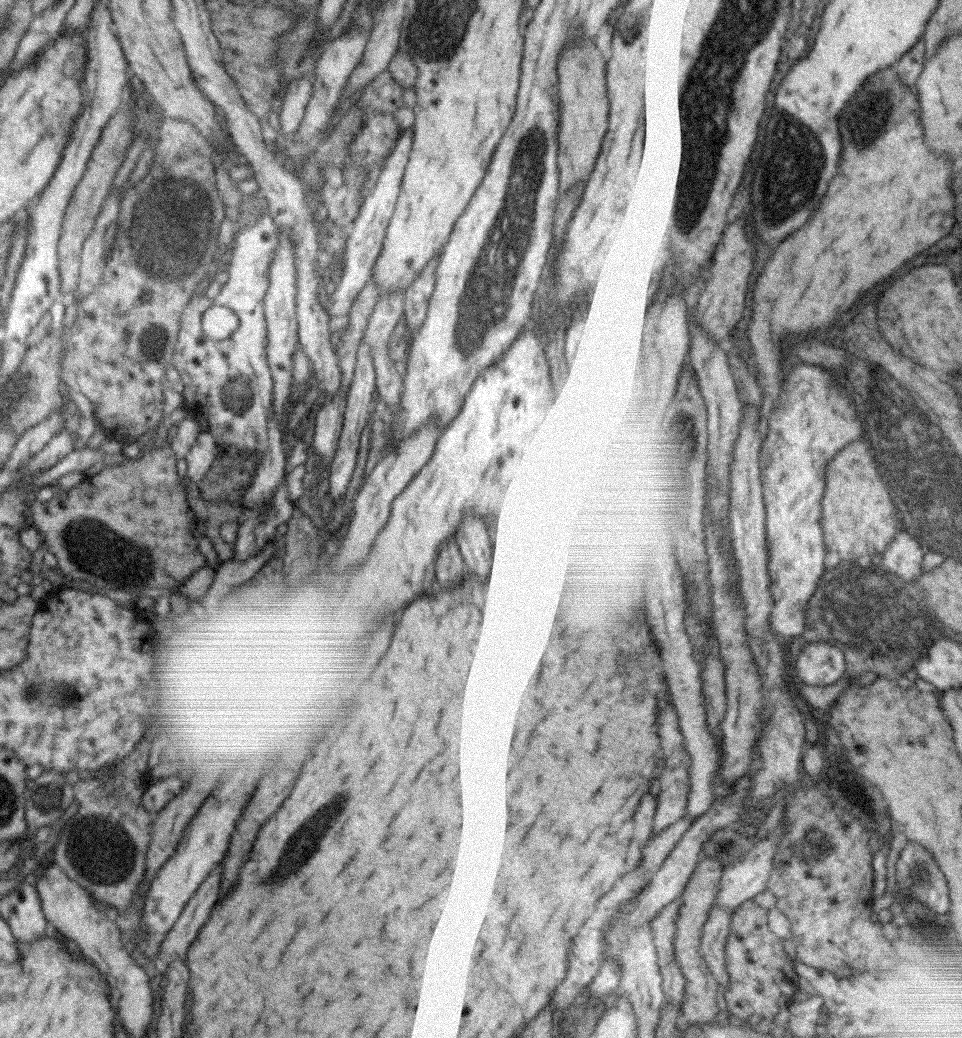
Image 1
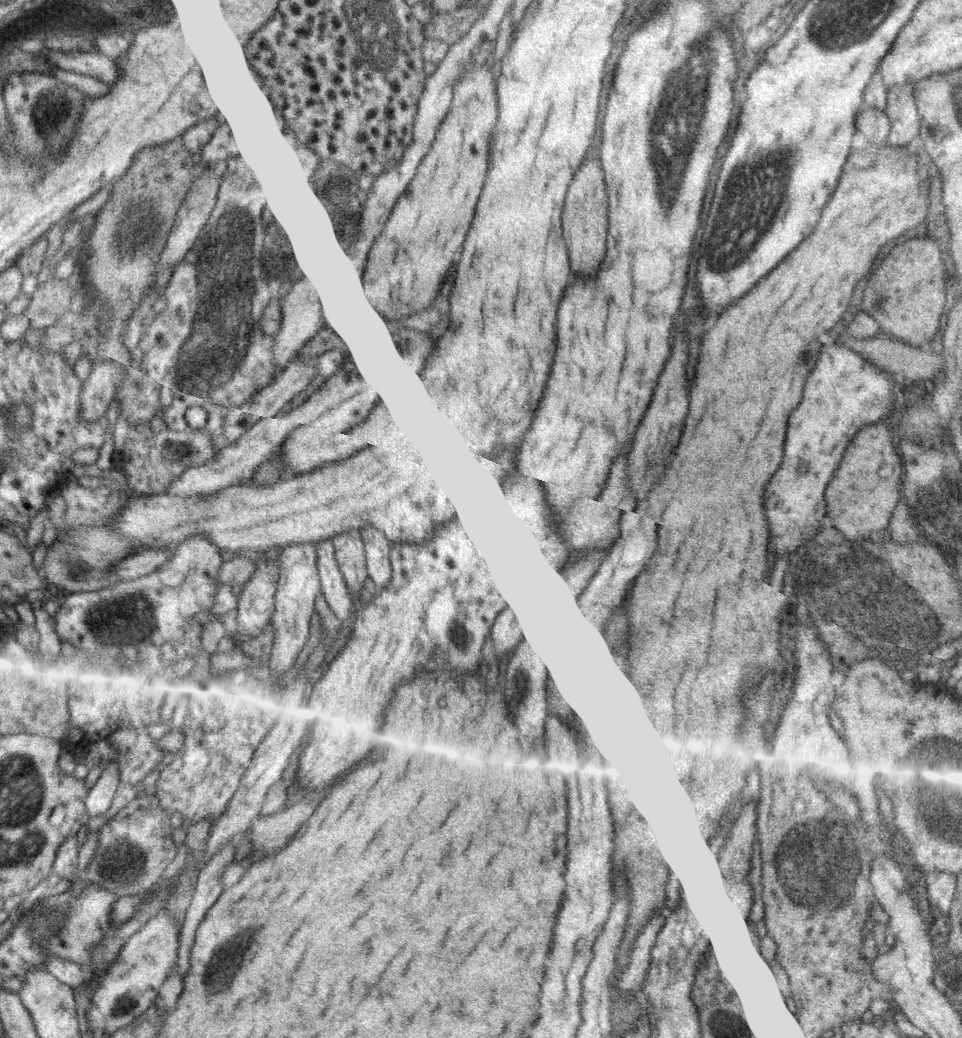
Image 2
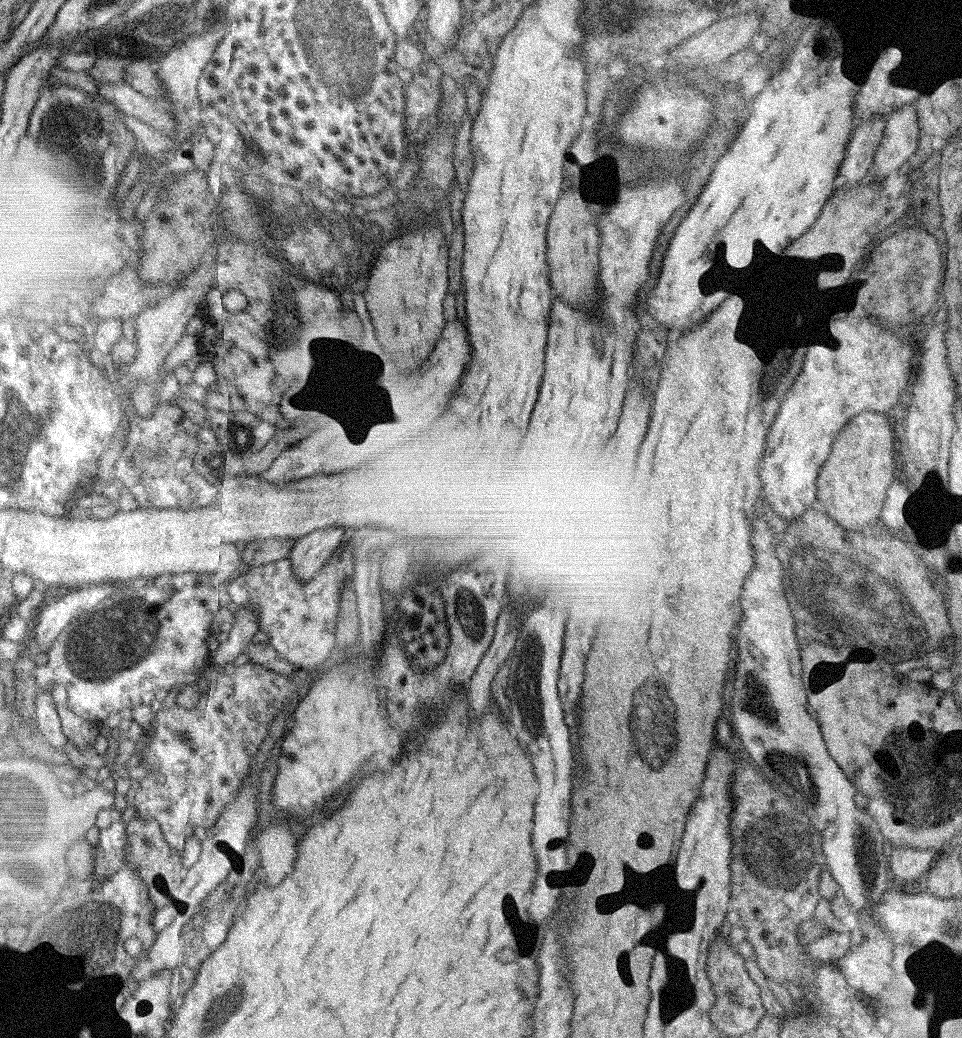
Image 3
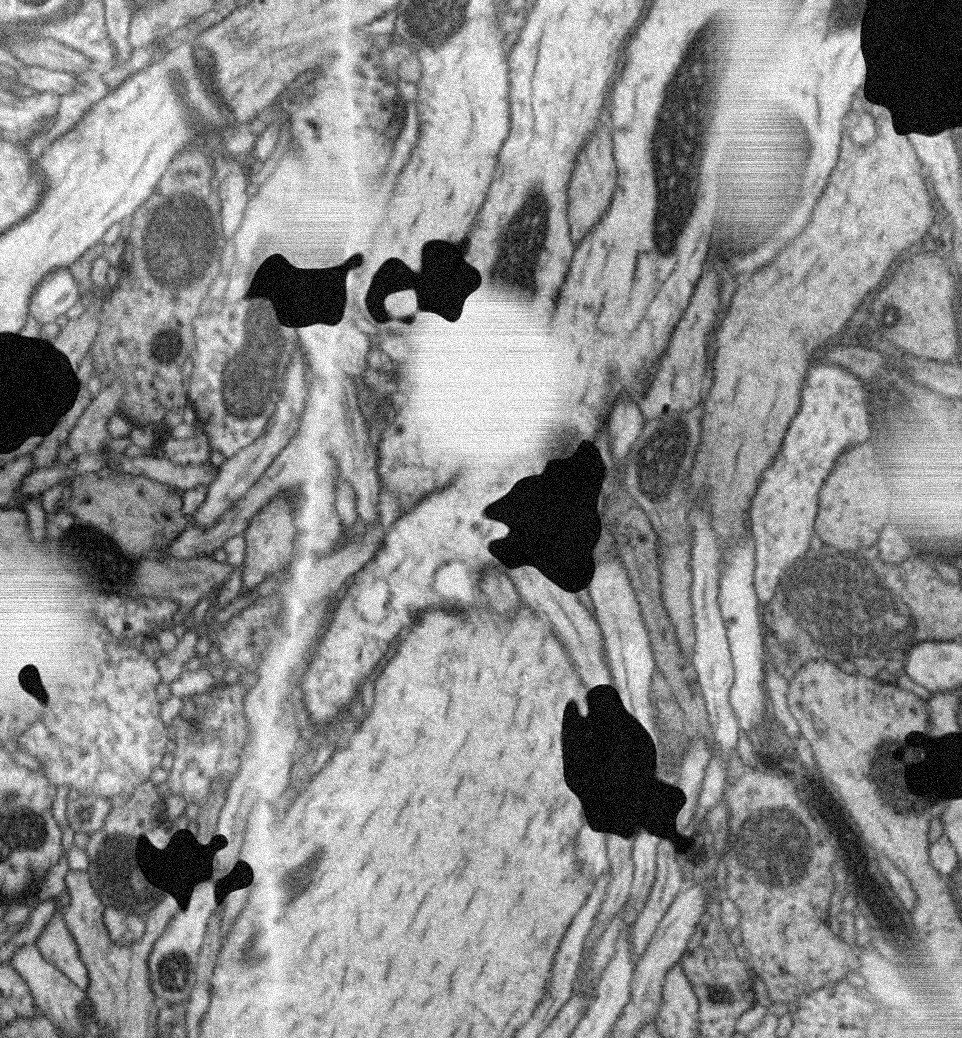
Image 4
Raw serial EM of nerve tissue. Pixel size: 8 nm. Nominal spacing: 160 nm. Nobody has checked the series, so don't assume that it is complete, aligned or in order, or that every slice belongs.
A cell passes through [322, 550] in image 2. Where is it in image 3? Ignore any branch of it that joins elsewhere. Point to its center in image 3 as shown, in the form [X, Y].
[347, 624]

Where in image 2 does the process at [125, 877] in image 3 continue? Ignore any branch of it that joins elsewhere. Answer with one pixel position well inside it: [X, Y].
[62, 926]

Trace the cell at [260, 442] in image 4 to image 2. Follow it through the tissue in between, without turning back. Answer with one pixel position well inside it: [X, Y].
[144, 621]

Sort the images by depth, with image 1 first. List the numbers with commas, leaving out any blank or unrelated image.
1, 4, 2, 3

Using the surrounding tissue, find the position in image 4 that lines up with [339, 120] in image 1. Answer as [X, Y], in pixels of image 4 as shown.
[334, 127]

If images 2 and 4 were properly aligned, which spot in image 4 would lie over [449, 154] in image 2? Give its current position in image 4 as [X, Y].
[441, 172]

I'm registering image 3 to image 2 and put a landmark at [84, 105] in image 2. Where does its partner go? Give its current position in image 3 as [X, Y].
[88, 126]

